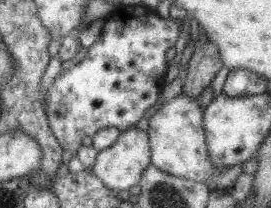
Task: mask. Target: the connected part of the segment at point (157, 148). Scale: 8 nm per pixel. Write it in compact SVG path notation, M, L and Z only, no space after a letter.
M178 94L164 102L147 120L148 146L150 146L151 165L168 175L184 178L190 181L200 181L207 186L216 175L221 174L224 166L212 166L206 152L204 128L202 128L203 109L198 106L195 98Z

